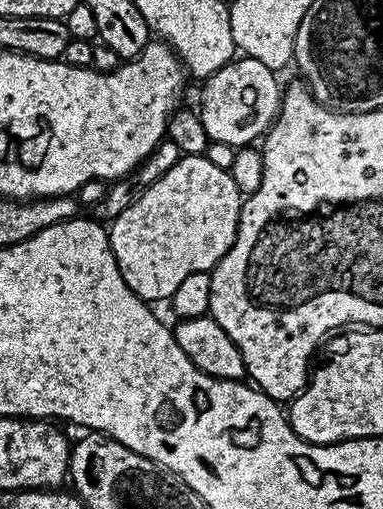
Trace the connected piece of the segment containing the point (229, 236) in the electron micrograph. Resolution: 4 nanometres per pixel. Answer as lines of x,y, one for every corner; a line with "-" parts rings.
207,154
180,155
179,160
157,182
143,189
116,220
110,221
109,235
111,249
115,255
117,266
121,270
121,278
125,278
125,286
133,290
143,300
170,301
181,282
194,272
208,272
215,263
233,246
239,215
243,209
244,197
237,190
237,182
233,182
230,171
219,164
214,164

